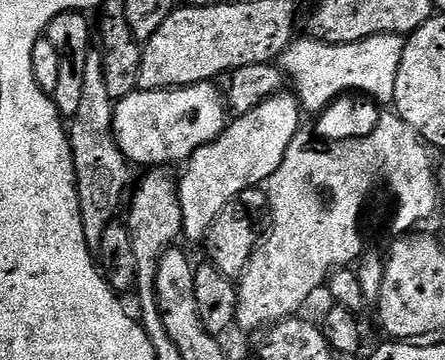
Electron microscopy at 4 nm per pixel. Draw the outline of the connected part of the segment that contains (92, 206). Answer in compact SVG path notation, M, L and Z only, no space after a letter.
M91 52L88 63L84 63L84 92L80 95L80 107L68 121L70 150L76 171L74 186L80 199L80 219L84 223L84 239L91 247L97 247L106 228L119 216L122 188L131 169L114 138L115 104L108 95L108 83L104 83L101 52Z

